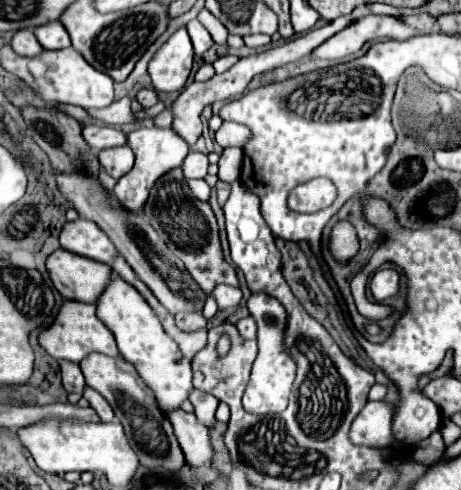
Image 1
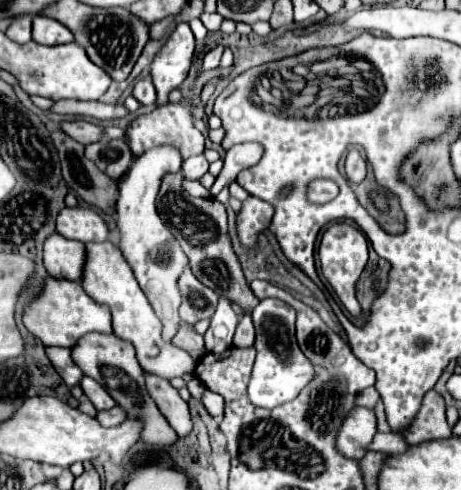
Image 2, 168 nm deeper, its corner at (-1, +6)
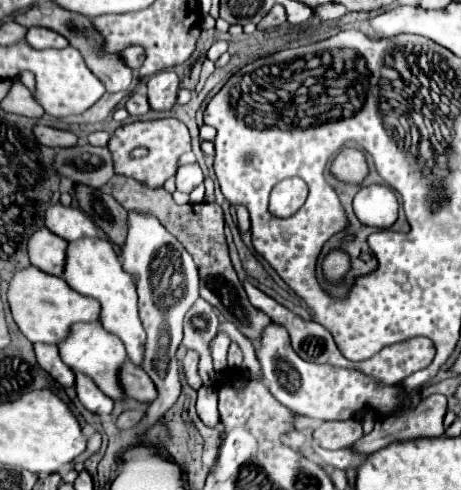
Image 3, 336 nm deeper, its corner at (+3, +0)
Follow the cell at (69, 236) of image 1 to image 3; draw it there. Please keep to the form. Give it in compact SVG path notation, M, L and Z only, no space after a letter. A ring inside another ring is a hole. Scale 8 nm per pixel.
M61 202L51 204L45 210L45 226L67 242L73 242L85 236L97 236L97 226L83 210L73 206L63 206Z

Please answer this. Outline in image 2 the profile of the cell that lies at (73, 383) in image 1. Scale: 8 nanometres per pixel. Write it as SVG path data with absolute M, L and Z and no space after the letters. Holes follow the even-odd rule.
M47 348L47 356L49 360L53 362L53 368L57 370L57 374L65 380L65 384L69 388L77 386L83 378L83 372L81 368L73 362L71 358L71 350L65 350L65 348Z

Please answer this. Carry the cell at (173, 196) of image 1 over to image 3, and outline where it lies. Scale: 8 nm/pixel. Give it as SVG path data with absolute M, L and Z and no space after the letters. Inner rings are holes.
M115 174L107 184L103 184L101 192L113 196L127 210L155 216L165 226L165 230L171 232L189 250L195 264L199 266L201 298L209 300L209 304L213 304L221 312L221 316L225 320L233 322L239 328L239 332L245 334L249 340L253 340L255 344L261 340L261 334L269 326L271 320L269 320L269 316L261 314L257 308L251 306L251 302L243 290L243 284L237 278L237 272L229 260L229 250L227 250L227 242L225 242L225 234L223 234L223 230L225 230L223 210L217 202L179 206L173 202L171 194L165 192L165 188L149 190L149 188L133 182L133 178L119 176L119 174Z

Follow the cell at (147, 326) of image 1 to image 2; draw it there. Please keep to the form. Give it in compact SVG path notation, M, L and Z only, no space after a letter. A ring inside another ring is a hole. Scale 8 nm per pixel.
M111 242L89 244L87 250L89 250L89 266L85 266L85 282L81 282L81 286L93 300L109 306L113 316L113 332L119 338L133 344L141 368L147 374L155 374L165 380L191 374L195 370L195 360L187 354L187 350L175 346L173 342L163 340L161 322L155 316L151 304L147 302L143 290L139 288L137 280L133 278L131 266L125 262L121 250L115 248Z

